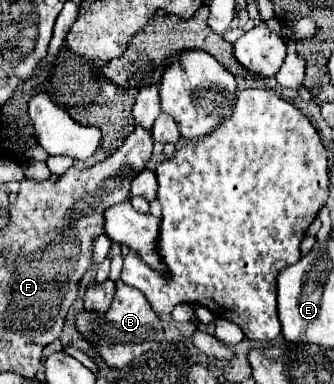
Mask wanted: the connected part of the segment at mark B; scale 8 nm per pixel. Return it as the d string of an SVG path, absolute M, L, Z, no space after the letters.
M117 281L115 299L107 313L83 311L79 313L75 323L77 329L85 335L85 339L95 345L95 349L101 353L101 357L107 361L109 367L129 365L135 357L145 353L153 343L159 343L163 339L161 319L155 315L145 295L139 293L135 287L125 285L123 281Z

